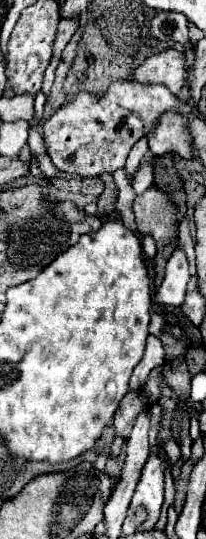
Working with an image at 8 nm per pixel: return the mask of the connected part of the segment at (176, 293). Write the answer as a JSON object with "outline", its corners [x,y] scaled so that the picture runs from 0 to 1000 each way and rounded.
{"outline":[[[850,462],[840,473],[820,477],[820,484],[811,484],[801,518],[791,518],[782,532],[762,536],[743,562],[772,573],[888,566],[888,555],[898,555],[898,544],[908,544],[908,525],[917,525],[908,477],[879,462]]]}

